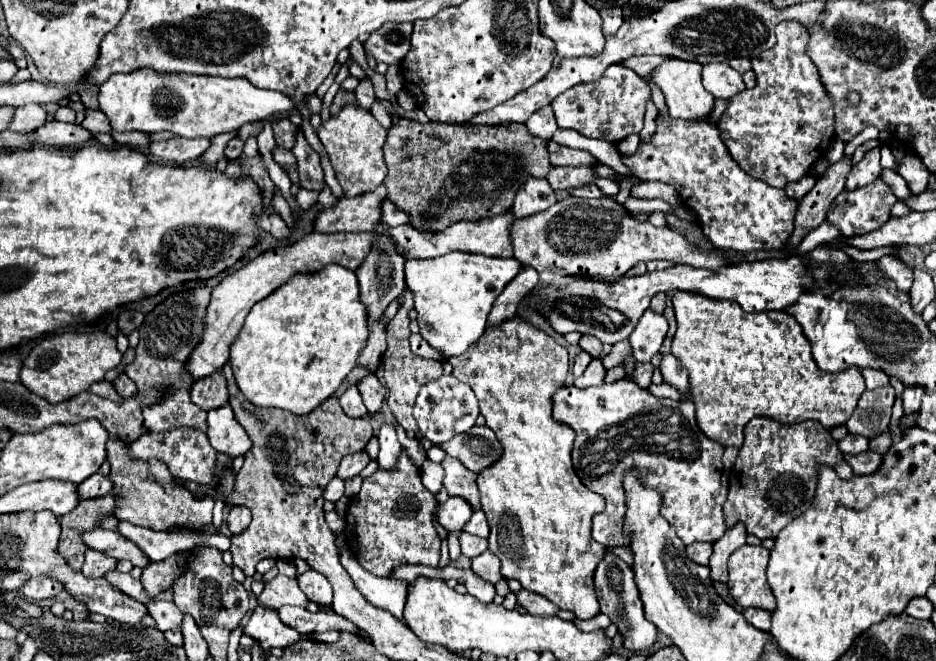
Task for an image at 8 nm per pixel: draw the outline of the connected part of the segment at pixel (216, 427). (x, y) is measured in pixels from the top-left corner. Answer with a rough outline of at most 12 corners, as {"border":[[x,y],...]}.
{"border":[[230,405],[208,411],[208,439],[232,459],[246,455],[250,437]]}

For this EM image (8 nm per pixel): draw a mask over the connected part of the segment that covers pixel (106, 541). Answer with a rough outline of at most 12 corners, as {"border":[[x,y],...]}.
{"border":[[116,531],[84,533],[90,549],[114,559],[128,559],[136,567],[150,557],[136,543]]}

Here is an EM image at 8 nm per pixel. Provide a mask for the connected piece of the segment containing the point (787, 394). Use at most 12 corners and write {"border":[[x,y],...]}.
{"border":[[676,291],[672,355],[704,435],[758,415],[850,419],[856,367],[824,373],[786,311]]}

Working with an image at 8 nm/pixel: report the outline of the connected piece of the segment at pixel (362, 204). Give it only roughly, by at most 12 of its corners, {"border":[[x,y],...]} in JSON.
{"border":[[386,189],[340,197],[316,215],[318,233],[372,231]]}

